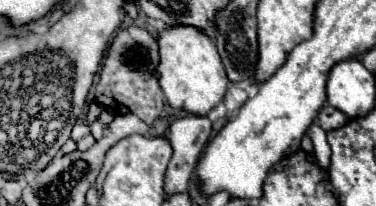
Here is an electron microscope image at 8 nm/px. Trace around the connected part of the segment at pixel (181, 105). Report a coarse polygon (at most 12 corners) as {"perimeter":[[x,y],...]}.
{"perimeter":[[160,32],[160,86],[172,108],[208,116],[226,94],[210,36]]}

